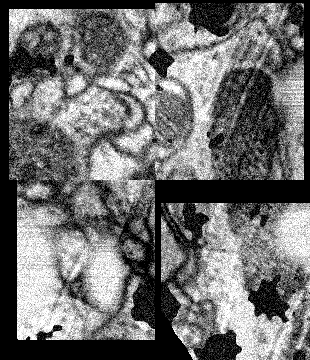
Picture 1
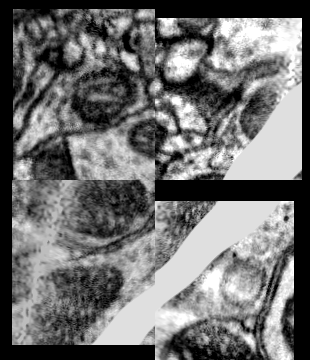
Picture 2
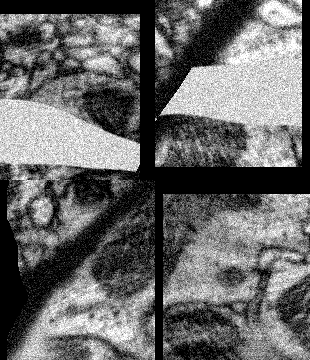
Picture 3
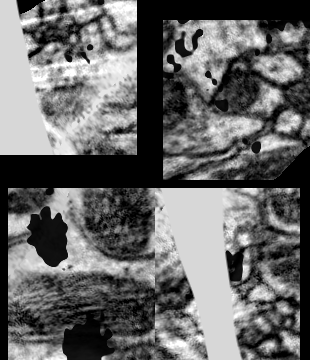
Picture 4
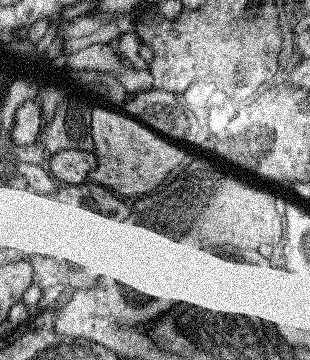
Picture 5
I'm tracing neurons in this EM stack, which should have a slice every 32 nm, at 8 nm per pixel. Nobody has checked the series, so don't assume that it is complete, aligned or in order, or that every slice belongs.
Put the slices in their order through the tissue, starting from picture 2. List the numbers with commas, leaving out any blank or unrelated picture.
2, 1, 4, 3, 5

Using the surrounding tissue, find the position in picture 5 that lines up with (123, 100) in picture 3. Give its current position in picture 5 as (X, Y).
(109, 87)

